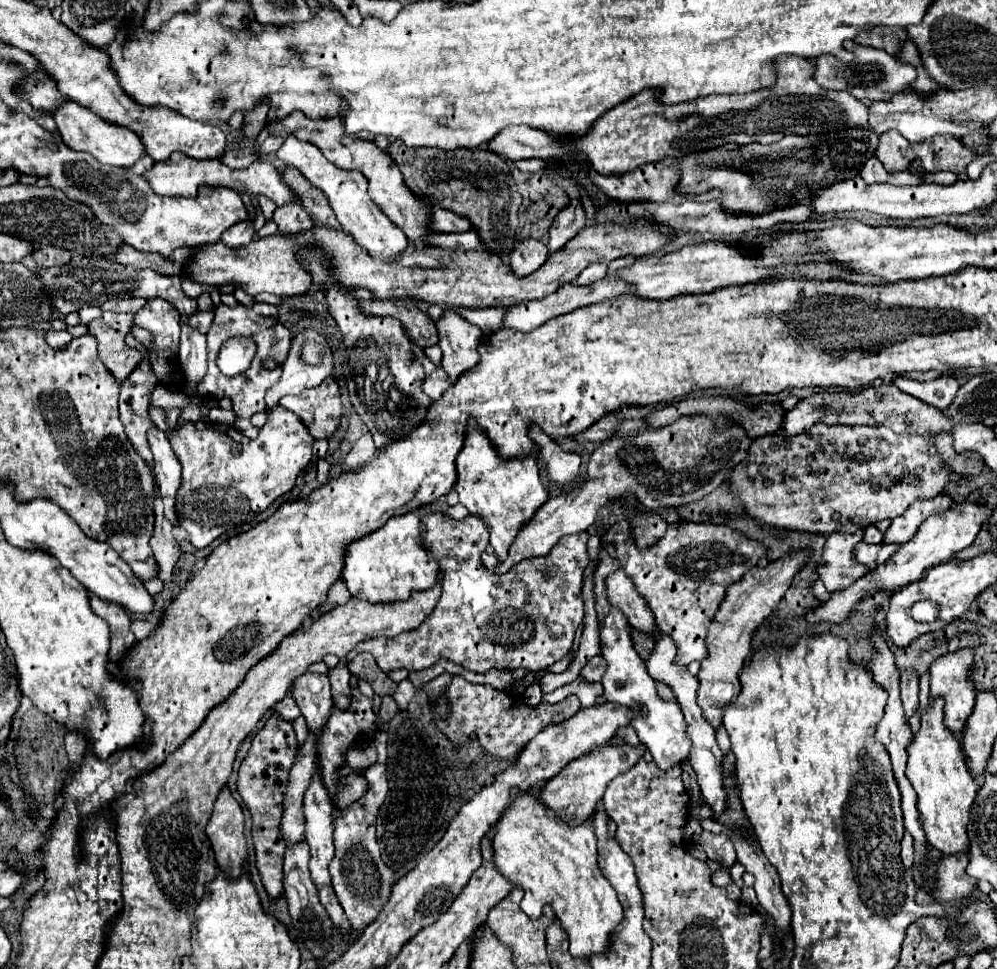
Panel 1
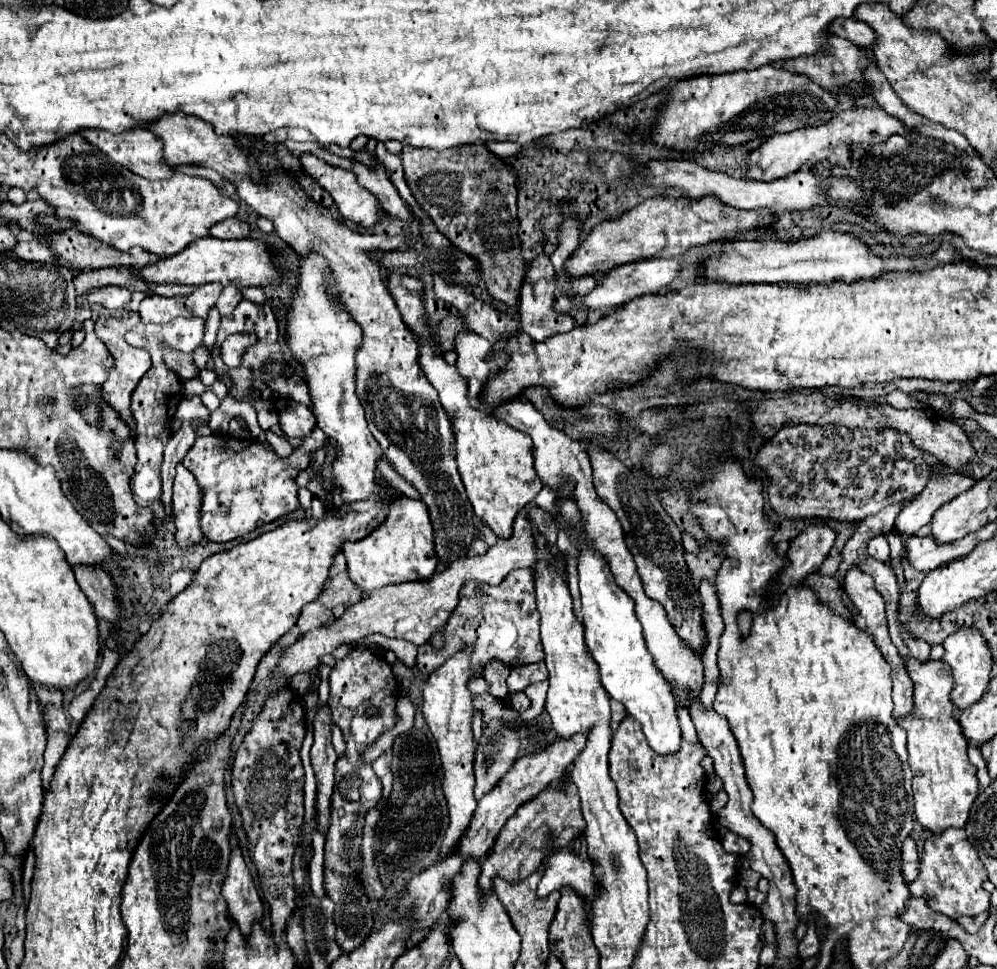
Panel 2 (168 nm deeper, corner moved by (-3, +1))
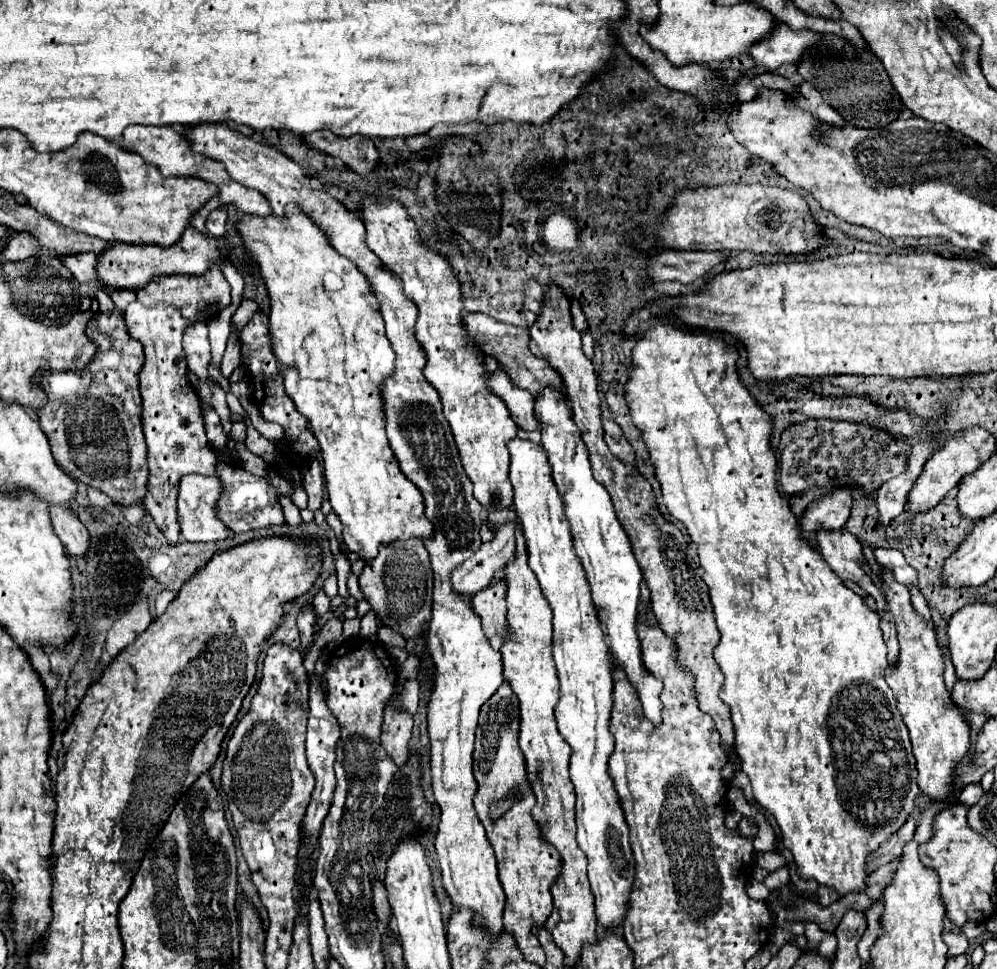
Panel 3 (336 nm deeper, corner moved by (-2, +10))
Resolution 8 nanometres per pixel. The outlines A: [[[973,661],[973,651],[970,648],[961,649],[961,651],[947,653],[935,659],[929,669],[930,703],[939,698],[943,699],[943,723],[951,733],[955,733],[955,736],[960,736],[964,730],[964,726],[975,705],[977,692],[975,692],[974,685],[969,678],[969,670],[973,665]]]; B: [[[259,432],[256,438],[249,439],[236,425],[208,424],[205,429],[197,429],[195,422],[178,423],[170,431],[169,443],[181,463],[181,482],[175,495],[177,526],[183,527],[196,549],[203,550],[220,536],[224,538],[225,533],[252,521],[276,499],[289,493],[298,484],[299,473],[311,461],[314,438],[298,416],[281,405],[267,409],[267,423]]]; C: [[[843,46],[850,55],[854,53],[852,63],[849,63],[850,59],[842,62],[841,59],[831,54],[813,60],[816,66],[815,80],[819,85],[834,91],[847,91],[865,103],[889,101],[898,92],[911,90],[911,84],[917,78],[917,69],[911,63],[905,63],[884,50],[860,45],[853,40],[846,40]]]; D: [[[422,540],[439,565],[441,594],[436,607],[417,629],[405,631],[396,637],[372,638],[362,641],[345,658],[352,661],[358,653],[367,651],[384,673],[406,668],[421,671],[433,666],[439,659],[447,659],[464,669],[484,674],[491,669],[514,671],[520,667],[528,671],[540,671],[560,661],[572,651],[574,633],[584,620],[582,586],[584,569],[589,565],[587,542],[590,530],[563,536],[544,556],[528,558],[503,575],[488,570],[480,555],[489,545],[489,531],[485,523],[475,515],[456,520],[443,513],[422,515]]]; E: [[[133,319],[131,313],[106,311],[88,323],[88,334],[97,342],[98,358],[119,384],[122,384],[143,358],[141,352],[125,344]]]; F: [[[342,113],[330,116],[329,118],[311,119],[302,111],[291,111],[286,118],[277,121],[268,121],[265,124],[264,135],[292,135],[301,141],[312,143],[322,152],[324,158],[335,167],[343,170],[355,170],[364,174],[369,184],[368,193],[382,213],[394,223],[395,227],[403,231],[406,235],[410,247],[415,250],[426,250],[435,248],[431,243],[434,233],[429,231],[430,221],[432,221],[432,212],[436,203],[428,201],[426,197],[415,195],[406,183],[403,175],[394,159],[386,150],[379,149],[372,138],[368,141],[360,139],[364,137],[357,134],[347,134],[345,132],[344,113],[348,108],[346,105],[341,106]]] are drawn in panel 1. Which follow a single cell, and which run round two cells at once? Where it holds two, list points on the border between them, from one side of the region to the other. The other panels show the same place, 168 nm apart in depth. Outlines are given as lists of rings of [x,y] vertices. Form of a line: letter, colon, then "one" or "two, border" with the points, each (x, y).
A: one
B: one
C: one
D: one
E: one
F: one

